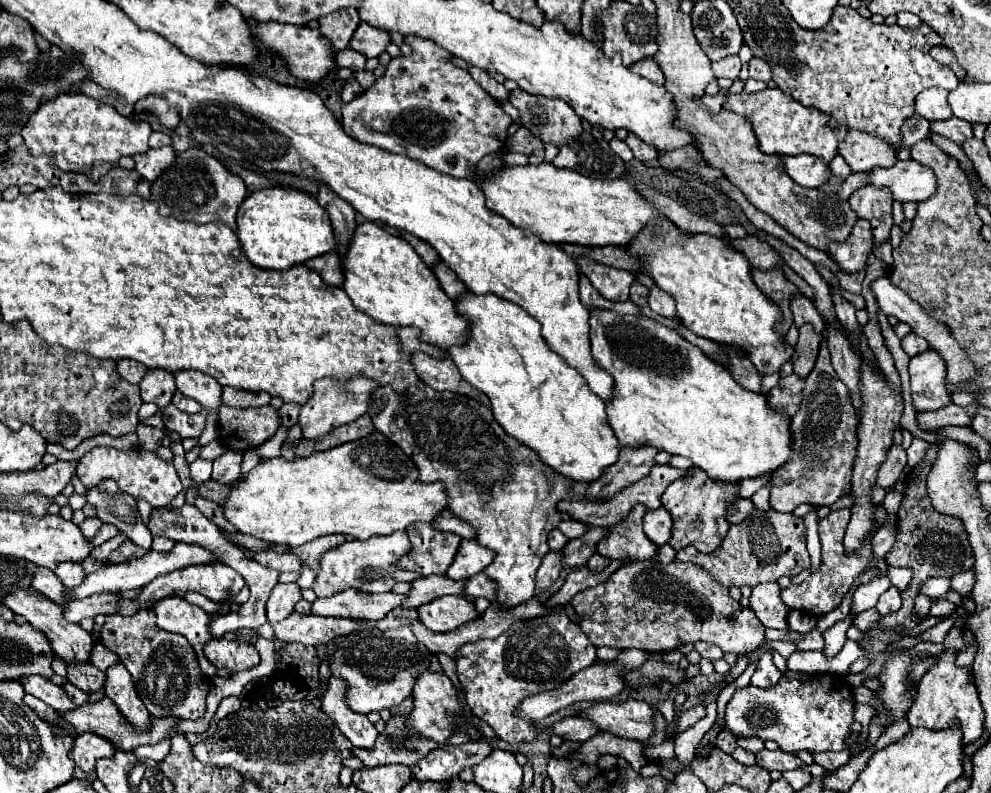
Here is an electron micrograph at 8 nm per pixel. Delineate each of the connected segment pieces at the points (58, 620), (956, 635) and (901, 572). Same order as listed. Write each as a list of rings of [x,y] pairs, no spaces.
[[[18,589],[12,595],[8,595],[2,603],[6,607],[10,607],[16,615],[26,617],[26,621],[30,625],[34,625],[36,629],[40,629],[42,633],[46,633],[46,637],[50,639],[50,645],[52,645],[54,653],[58,657],[62,657],[68,665],[70,663],[90,663],[90,651],[94,647],[94,637],[88,631],[84,631],[80,625],[66,623],[62,619],[62,607],[60,605],[56,605],[54,601],[46,599],[44,595],[40,595],[38,591],[32,591],[32,589]]]
[[[952,627],[950,631],[948,631],[948,635],[946,635],[946,639],[944,639],[944,649],[960,649],[960,647],[964,647],[966,645],[966,641],[962,639],[962,631],[960,629],[956,629],[956,627]]]
[[[888,567],[888,573],[886,575],[892,581],[892,585],[898,587],[900,591],[904,591],[910,585],[910,579],[912,579],[912,571],[910,569],[894,569],[894,567]]]

